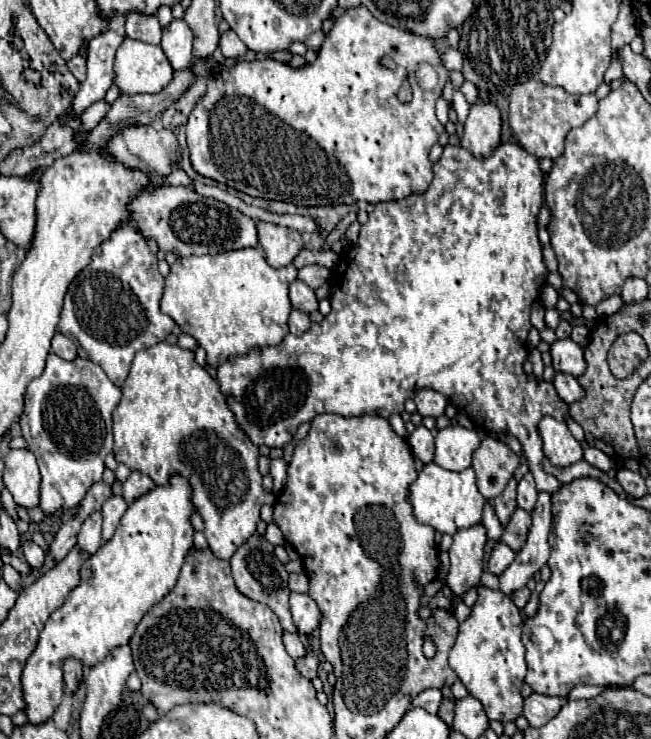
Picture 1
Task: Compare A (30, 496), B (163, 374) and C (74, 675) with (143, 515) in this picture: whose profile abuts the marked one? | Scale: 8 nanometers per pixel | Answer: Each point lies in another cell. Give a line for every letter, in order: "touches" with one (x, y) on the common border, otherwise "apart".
A: apart
B: touches (186, 481)
C: touches (63, 671)

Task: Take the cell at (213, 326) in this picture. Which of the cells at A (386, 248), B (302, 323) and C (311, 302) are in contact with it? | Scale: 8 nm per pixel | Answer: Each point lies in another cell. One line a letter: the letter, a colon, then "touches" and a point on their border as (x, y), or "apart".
A: touches (254, 349)
B: touches (287, 321)
C: touches (289, 295)

